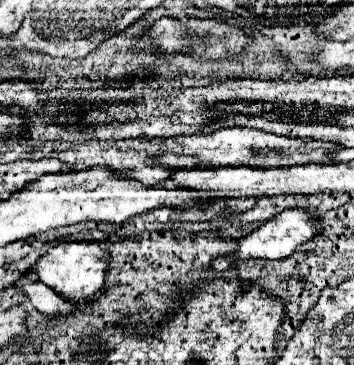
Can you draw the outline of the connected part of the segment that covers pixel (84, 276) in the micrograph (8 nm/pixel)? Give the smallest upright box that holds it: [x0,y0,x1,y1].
[31,242,109,302]

